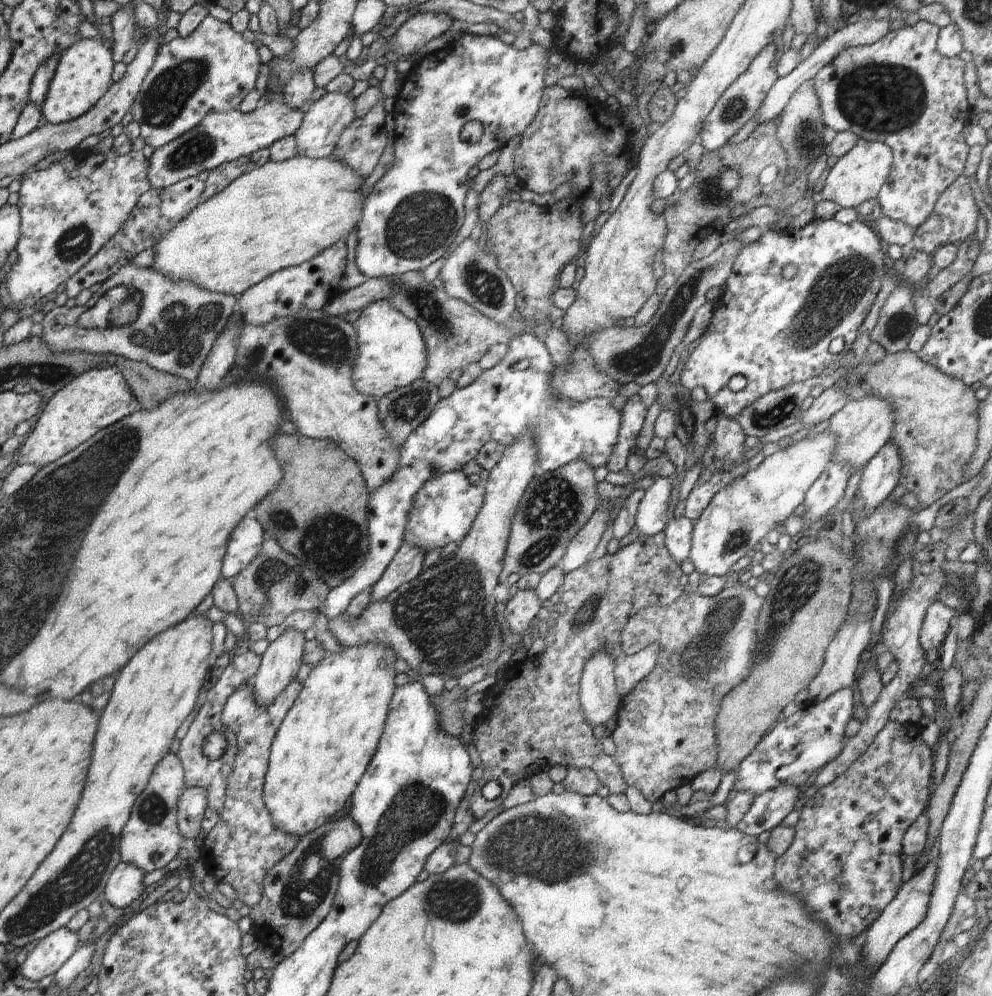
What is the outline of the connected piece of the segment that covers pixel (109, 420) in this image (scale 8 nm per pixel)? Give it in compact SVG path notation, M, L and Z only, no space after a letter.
M115 366L95 367L74 378L47 400L36 428L22 440L15 461L42 469L87 442L96 432L142 410L128 382Z

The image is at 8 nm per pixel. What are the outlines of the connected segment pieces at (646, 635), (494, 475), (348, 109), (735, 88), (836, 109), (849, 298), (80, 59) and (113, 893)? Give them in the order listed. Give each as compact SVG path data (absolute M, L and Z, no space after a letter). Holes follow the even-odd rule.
M740 582L732 588L724 588L717 596L704 597L695 592L683 593L672 605L668 607L662 607L661 605L651 605L643 610L640 610L621 631L621 652L624 655L634 655L641 652L651 645L659 645L660 660L657 661L654 670L650 672L648 678L644 678L641 682L636 684L636 688L632 690L626 697L620 698L619 710L617 711L617 727L612 731L611 737L614 739L616 745L616 754L612 756L616 765L622 770L623 780L628 787L635 787L650 803L661 800L663 795L671 790L679 788L683 785L690 785L691 781L695 779L699 774L711 768L715 768L717 760L717 743L714 732L714 718L720 711L720 702L724 699L724 696L728 692L731 692L736 686L739 686L743 681L746 681L746 677L750 675L750 672L754 666L754 662L757 661L757 646L756 646L756 634L757 634L757 619L759 618L760 610L765 604L765 598L758 596L755 590L748 588L746 584Z
M527 435L519 437L511 446L506 447L502 459L498 462L498 464L496 464L496 466L494 466L494 468L492 468L488 480L486 482L483 482L486 490L486 495L482 509L480 510L479 516L476 518L476 521L472 524L469 534L464 538L464 540L462 540L462 543L459 544L460 549L452 557L447 558L442 562L438 562L433 567L428 568L428 570L424 570L424 572L422 572L420 576L418 576L418 578L416 578L415 580L402 584L402 586L400 586L398 589L395 589L394 592L392 592L385 600L374 603L370 602L370 604L368 604L368 607L363 611L363 614L360 614L360 616L348 617L346 612L345 614L338 616L338 618L336 619L330 619L328 622L329 626L327 627L327 630L330 630L329 632L333 634L334 638L336 638L336 640L338 640L338 642L340 642L340 644L345 647L358 647L369 643L384 644L387 648L390 648L396 654L397 658L404 659L406 663L408 663L410 669L416 671L416 673L419 673L420 675L441 675L442 677L444 677L448 674L451 678L459 679L462 675L469 672L470 670L478 668L478 666L488 667L496 662L496 660L506 647L503 642L501 622L498 622L498 618L496 617L495 606L497 601L494 597L494 589L499 584L499 577L503 570L503 561L506 555L505 551L507 548L510 526L512 523L512 518L516 513L517 505L522 499L524 490L526 490L526 488L528 487L530 480L534 478L536 472L540 471L537 466L536 453L537 449L535 448L533 441Z
M327 93L320 100L312 102L304 111L300 129L293 135L296 138L299 156L310 159L334 159L334 150L344 130L357 119L355 116L355 99L350 93Z
M776 44L764 48L744 72L744 75L740 76L740 79L736 80L732 87L729 87L718 100L712 113L703 122L703 128L699 133L699 140L705 151L716 151L723 148L730 141L730 138L736 135L763 106L764 98L778 78L773 63L776 50Z
M919 21L914 26L889 31L872 45L843 51L814 78L824 125L831 126L837 133L850 132L866 141L882 142L892 150L892 169L878 192L878 205L886 217L914 230L932 215L942 192L963 175L969 153L963 128L975 116L967 100L966 63L959 57L946 57L938 51L940 30L934 24Z
M814 218L803 228L790 229L784 233L767 228L757 242L744 245L735 259L732 275L726 280L726 296L720 296L714 302L712 319L700 338L700 344L689 354L680 384L690 390L695 386L704 388L718 413L732 419L767 393L791 383L818 379L827 366L845 363L851 355L853 342L859 336L859 327L871 310L886 274L885 247L880 238L861 221L843 225L833 219ZM787 264L798 267L796 276L791 280L782 277ZM842 337L845 346L841 354L830 354L832 340ZM739 374L746 377L748 385L740 392L732 392L729 381Z
M98 37L80 39L64 51L41 107L48 123L66 123L89 112L110 89L114 65L112 50L106 48L104 41Z
M120 862L106 884L103 901L113 907L127 908L147 888L143 885L144 873L135 865Z

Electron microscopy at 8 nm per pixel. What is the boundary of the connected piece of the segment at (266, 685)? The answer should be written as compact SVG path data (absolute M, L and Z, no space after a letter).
M288 630L270 643L257 674L252 679L253 698L258 707L266 709L297 678L303 656L305 636L302 632Z

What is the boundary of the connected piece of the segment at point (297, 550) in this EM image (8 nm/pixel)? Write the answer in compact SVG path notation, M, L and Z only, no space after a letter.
M278 434L271 440L284 478L248 516L260 524L264 538L272 534L284 550L308 564L329 589L337 588L361 568L369 550L366 506L370 491L361 469L329 439Z

